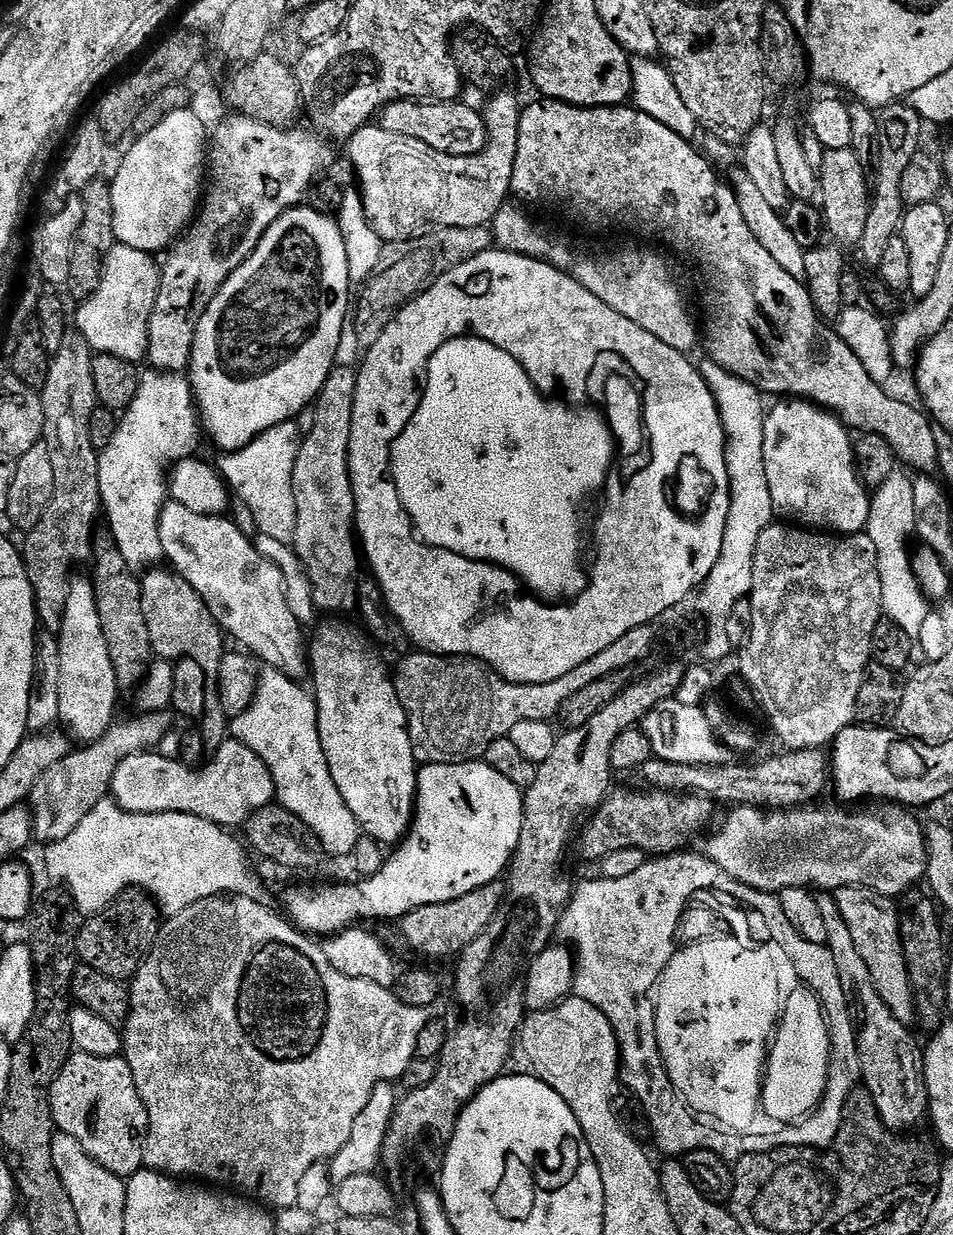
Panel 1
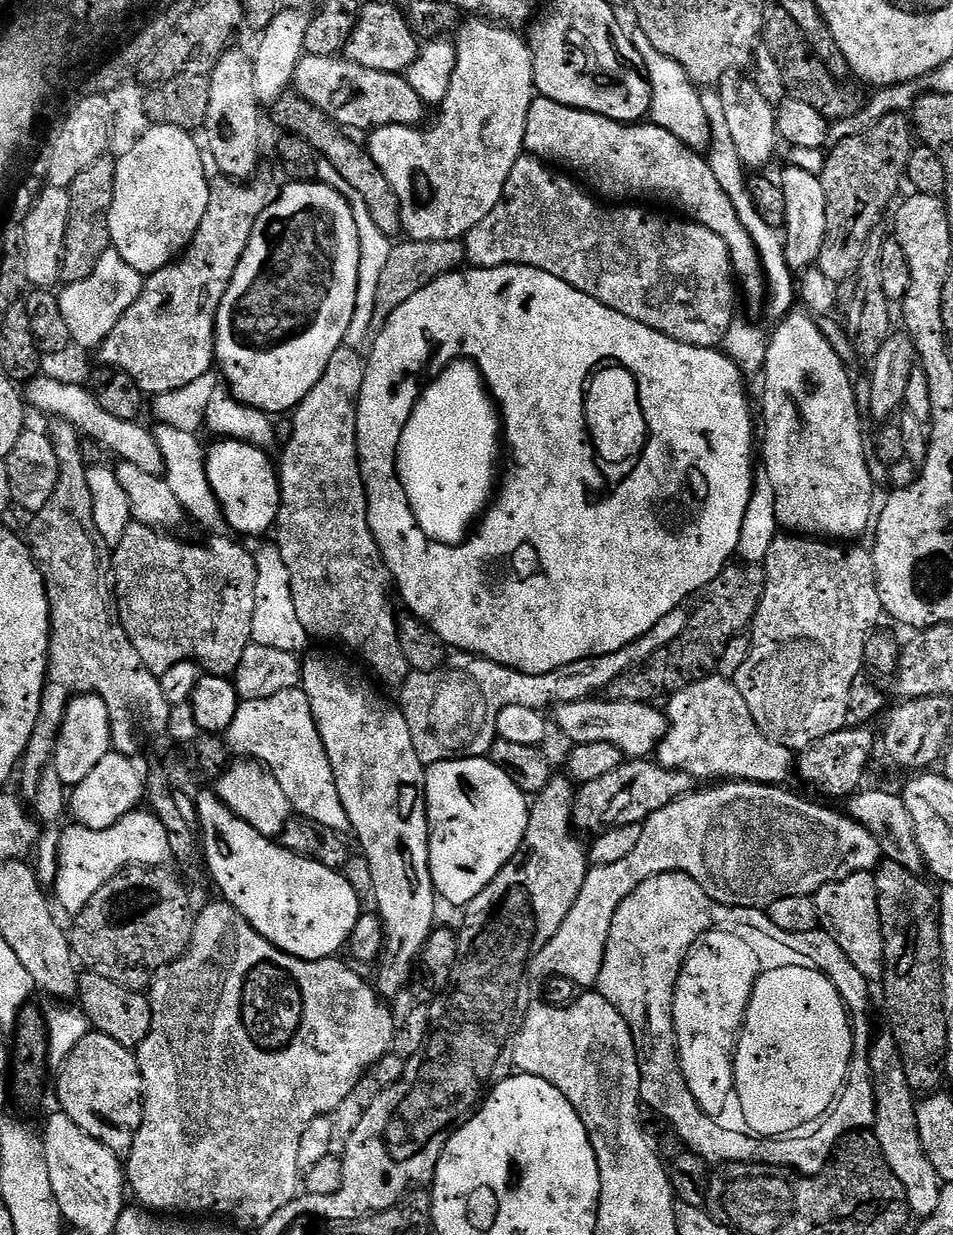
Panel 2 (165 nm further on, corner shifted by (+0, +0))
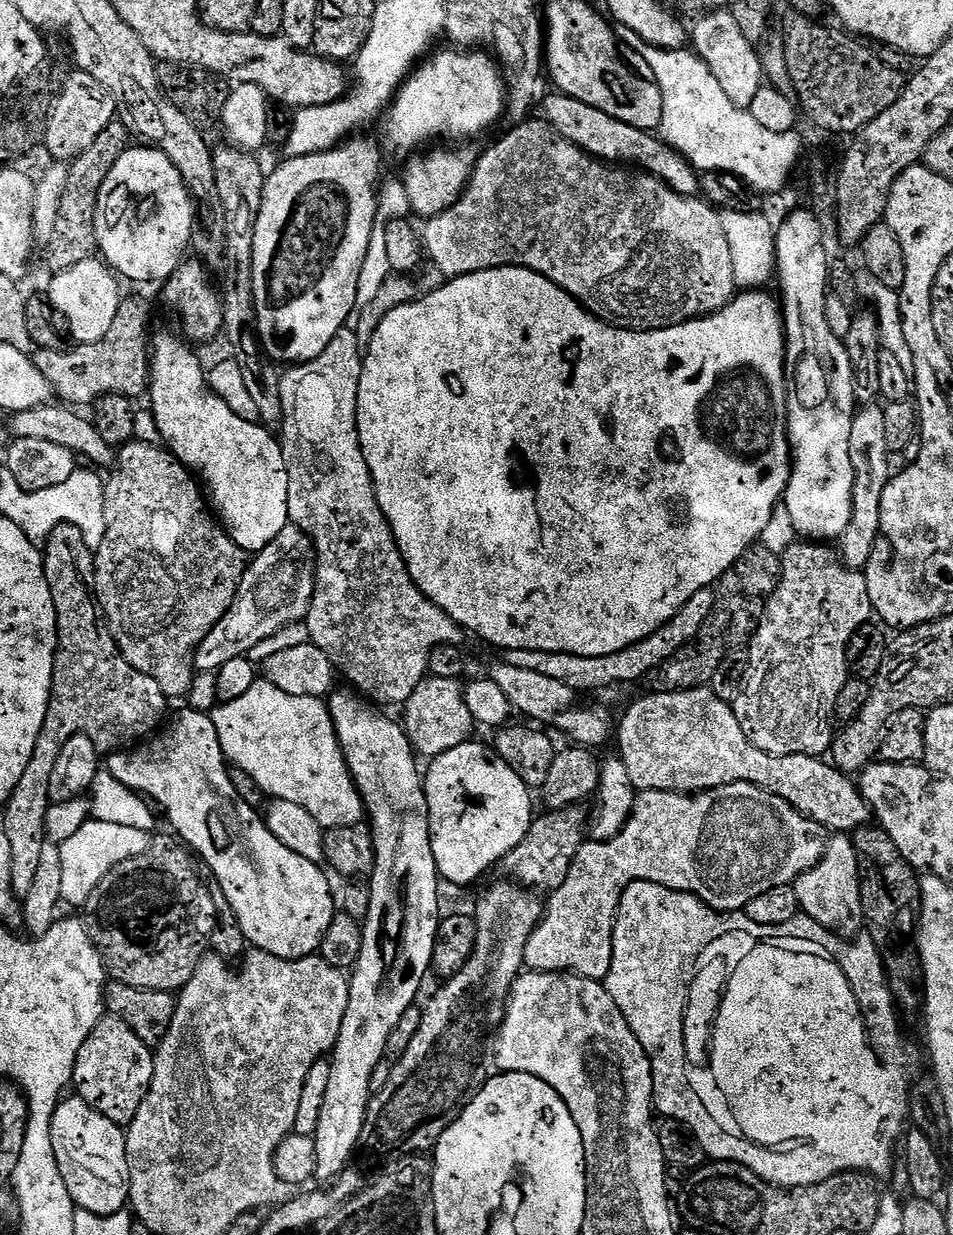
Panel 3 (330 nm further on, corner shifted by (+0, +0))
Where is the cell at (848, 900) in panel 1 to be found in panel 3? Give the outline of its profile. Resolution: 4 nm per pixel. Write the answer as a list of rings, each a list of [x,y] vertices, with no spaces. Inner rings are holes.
[[[833,835],[820,861],[813,868],[802,873],[794,887],[798,894],[801,913],[814,918],[814,922],[820,923],[835,936],[855,938],[865,931],[860,871],[851,835]]]

